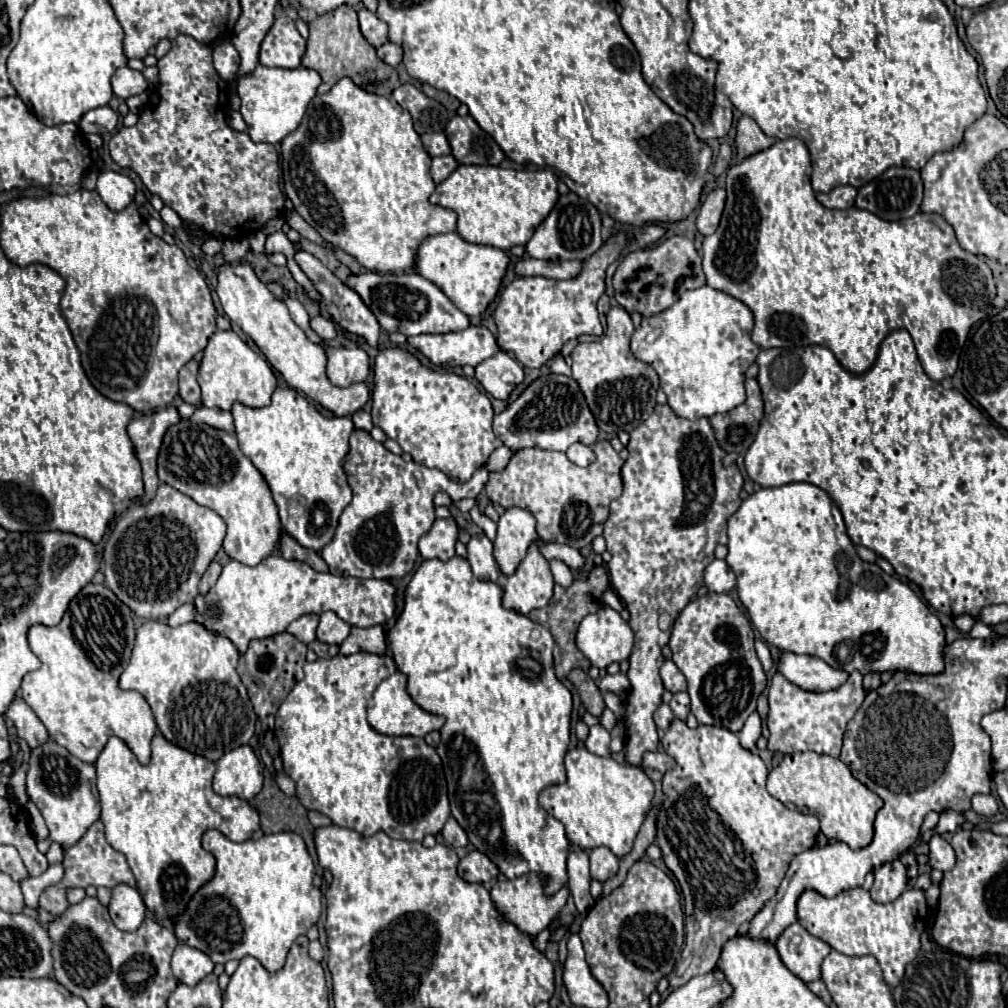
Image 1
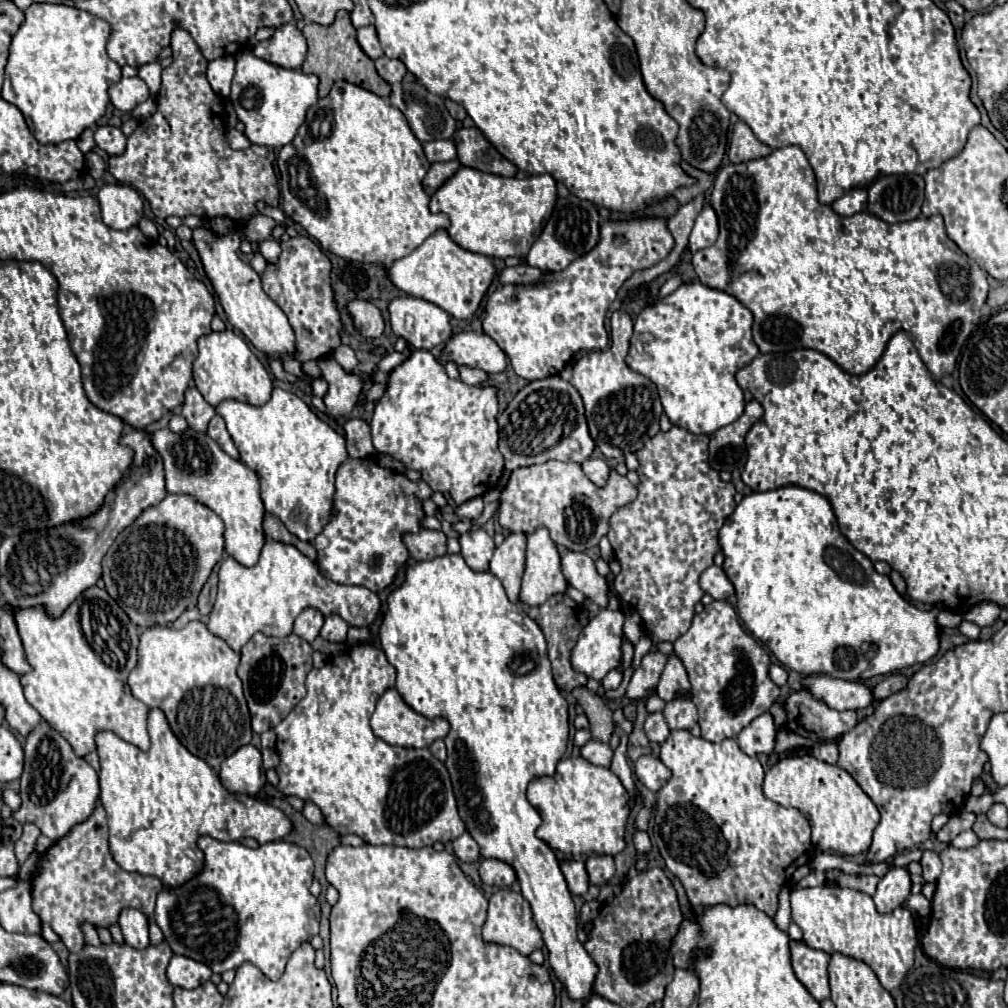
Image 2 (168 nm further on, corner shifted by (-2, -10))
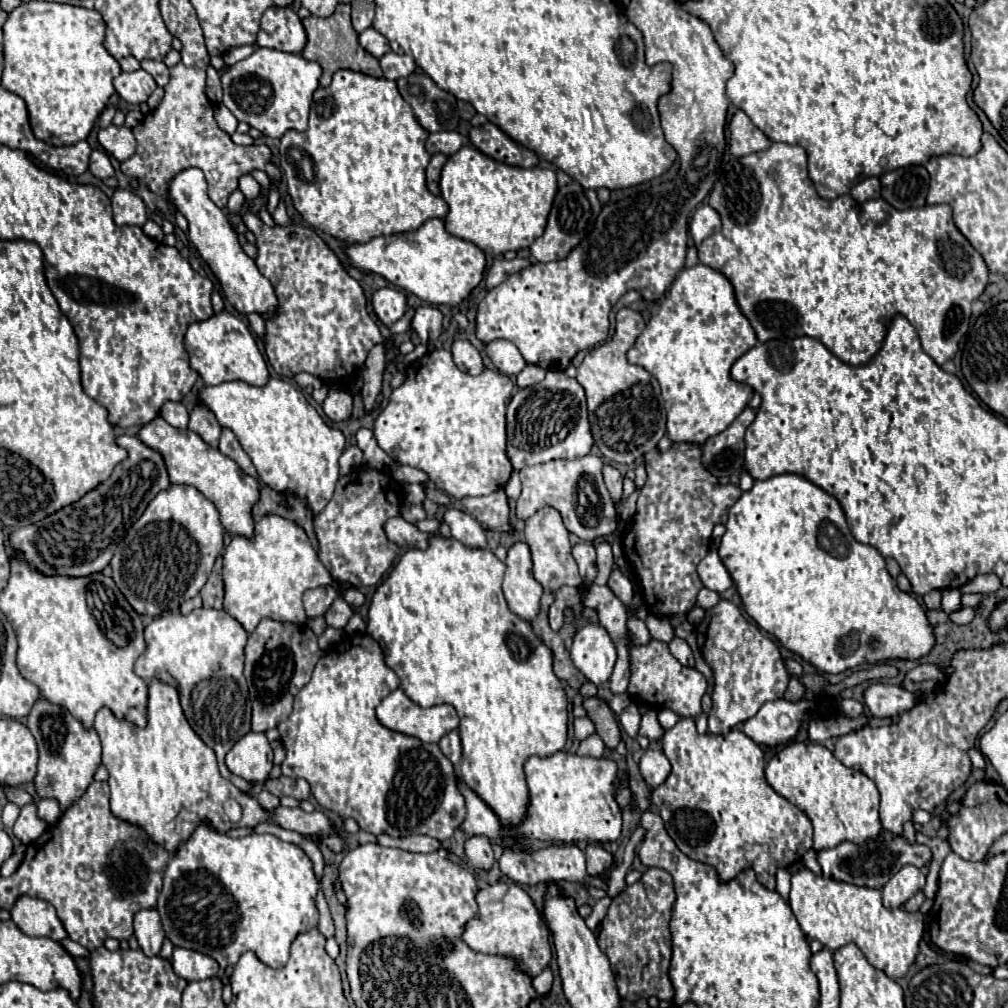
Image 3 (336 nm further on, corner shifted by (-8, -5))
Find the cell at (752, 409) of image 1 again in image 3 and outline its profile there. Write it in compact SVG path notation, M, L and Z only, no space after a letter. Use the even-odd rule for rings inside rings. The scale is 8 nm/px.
M746 407L726 431L704 443L702 463L706 471L716 477L730 477L744 467L744 431L754 421L754 417L756 411Z

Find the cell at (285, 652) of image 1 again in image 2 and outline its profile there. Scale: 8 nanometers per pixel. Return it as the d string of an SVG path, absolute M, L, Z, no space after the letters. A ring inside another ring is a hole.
M254 634L242 648L242 660L238 666L238 678L244 684L244 696L252 716L252 730L262 734L280 724L288 712L306 696L302 680L312 670L312 648L306 640L290 634L286 638L272 638Z

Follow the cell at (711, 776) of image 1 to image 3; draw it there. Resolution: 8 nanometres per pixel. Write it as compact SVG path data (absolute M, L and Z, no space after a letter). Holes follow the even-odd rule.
M682 717L662 735L662 751L668 757L672 771L668 779L652 791L652 803L658 807L666 831L678 849L690 859L712 865L722 881L736 877L736 873L744 869L754 869L758 881L764 887L774 889L774 875L780 867L778 861L800 859L802 853L812 849L812 823L796 805L768 785L764 777L764 753L740 729L732 729L728 735L700 735L696 731L694 719Z

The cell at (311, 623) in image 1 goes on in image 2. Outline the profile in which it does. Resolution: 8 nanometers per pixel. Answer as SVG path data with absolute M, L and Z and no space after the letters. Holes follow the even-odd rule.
M306 608L294 622L294 634L306 642L314 642L322 624L324 624L324 616L314 608Z

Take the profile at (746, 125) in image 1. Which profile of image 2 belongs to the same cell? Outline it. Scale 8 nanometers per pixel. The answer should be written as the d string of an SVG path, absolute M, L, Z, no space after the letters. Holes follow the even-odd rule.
M736 122L734 132L732 132L732 140L730 140L730 148L728 148L728 158L732 164L764 158L770 152L772 152L772 148L766 146L764 142L760 142L748 124Z

